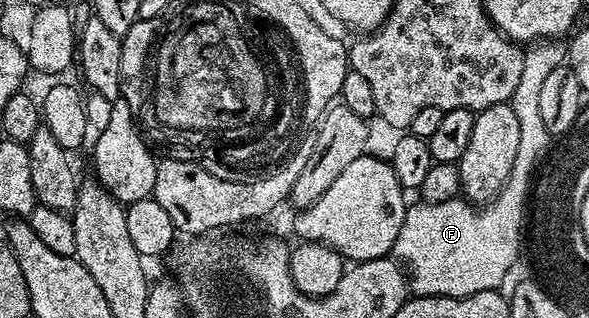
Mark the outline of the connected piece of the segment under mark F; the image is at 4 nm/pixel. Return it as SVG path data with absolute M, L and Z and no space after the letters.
M537 42L530 48L533 49L525 52L523 75L519 77L519 86L515 86L511 101L515 118L519 118L519 154L515 154L515 166L511 166L511 174L501 191L480 206L458 198L434 204L410 203L406 207L403 226L399 226L399 238L395 238L392 255L403 265L413 296L470 296L500 289L505 275L512 270L521 252L521 227L527 224L527 201L531 196L531 185L545 153L551 147L551 134L539 111L539 94L551 70L562 67L567 60L567 48L561 42Z

